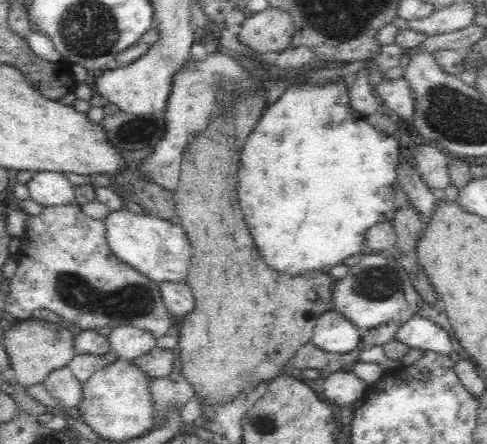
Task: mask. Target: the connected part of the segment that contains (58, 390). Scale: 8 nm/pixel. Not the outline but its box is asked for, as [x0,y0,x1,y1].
[43,366,82,408]

